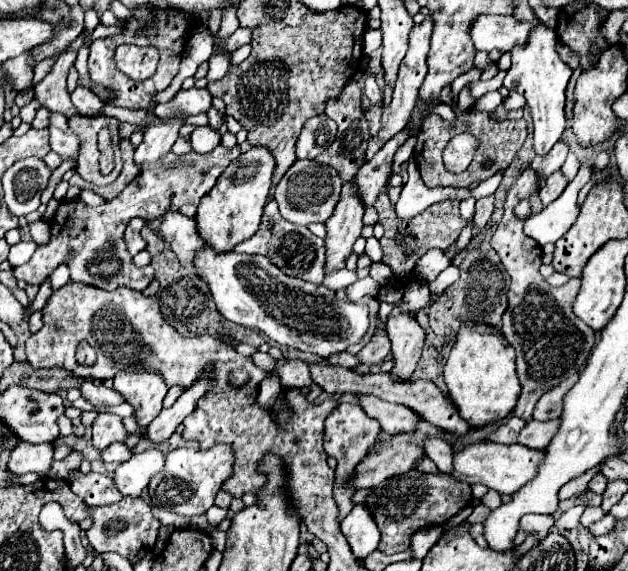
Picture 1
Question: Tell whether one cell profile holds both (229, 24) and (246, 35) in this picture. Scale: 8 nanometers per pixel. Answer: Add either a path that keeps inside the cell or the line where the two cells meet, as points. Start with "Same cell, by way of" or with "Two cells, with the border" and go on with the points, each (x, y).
Two cells, with the border (222, 46), (223, 43), (226, 42), (226, 40), (228, 40), (228, 38), (230, 38), (230, 36), (232, 36), (232, 34), (240, 26)

